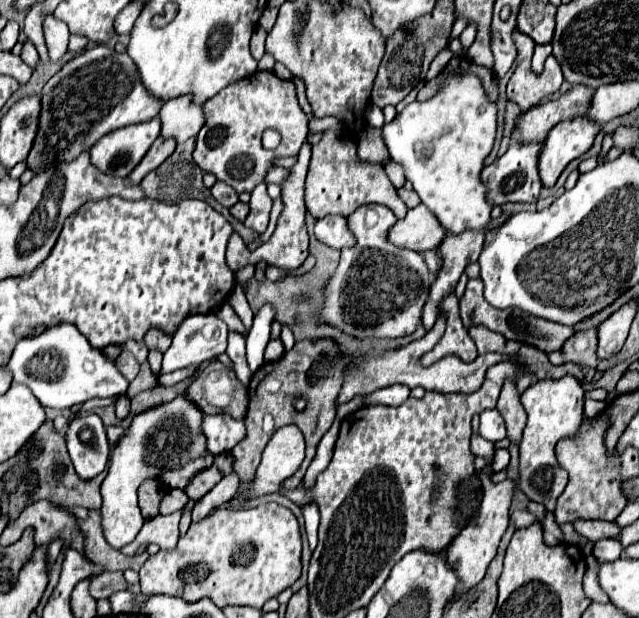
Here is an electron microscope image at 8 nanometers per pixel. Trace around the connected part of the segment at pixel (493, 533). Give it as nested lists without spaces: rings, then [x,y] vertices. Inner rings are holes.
[[[485,470],[479,471],[483,489],[483,500],[481,500],[481,514],[479,514],[479,520],[475,522],[475,528],[473,524],[469,524],[467,528],[463,528],[459,532],[459,536],[453,540],[449,552],[447,552],[447,560],[457,568],[457,574],[461,578],[461,584],[457,588],[459,596],[465,594],[467,590],[471,590],[475,584],[479,584],[485,576],[485,570],[489,566],[489,562],[495,558],[495,552],[497,552],[497,546],[499,546],[499,540],[501,536],[505,534],[505,528],[509,524],[509,508],[511,508],[511,500],[513,500],[513,494],[515,494],[515,480],[503,480],[499,484],[493,484],[489,475]]]

